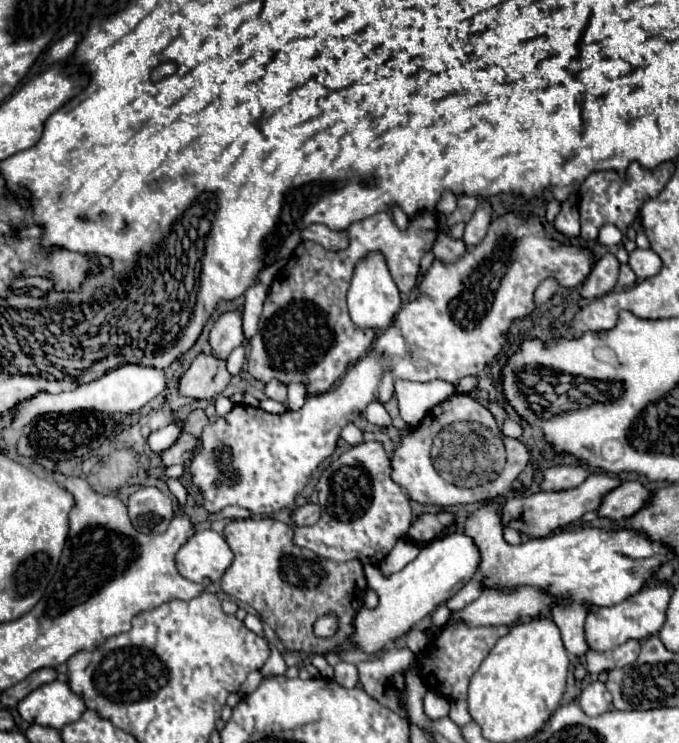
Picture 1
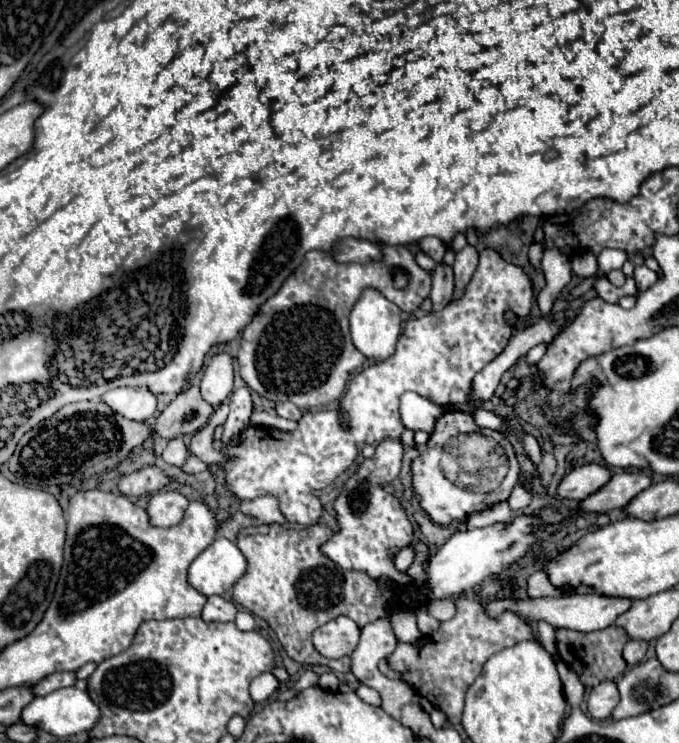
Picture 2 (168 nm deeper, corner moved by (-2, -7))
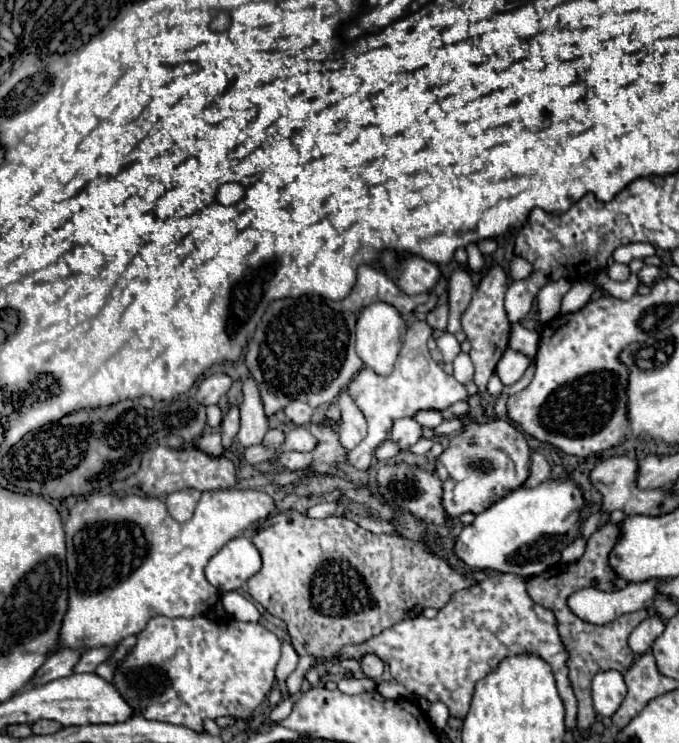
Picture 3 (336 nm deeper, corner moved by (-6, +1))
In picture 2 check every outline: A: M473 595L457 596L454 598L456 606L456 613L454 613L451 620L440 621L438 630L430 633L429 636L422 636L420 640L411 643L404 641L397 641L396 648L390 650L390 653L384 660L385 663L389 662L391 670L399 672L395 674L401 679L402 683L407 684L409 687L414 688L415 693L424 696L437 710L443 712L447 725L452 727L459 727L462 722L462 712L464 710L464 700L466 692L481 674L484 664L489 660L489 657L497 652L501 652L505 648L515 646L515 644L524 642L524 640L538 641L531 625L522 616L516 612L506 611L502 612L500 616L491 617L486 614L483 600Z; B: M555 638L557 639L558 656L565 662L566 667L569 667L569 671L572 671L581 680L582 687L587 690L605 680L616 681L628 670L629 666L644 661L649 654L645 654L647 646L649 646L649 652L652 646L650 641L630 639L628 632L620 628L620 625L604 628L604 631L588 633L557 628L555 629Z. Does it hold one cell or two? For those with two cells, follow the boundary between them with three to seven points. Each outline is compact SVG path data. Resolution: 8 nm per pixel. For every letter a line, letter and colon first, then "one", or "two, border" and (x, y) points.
A: one
B: two, border (630, 639), (623, 646), (621, 652), (623, 659), (629, 665)

